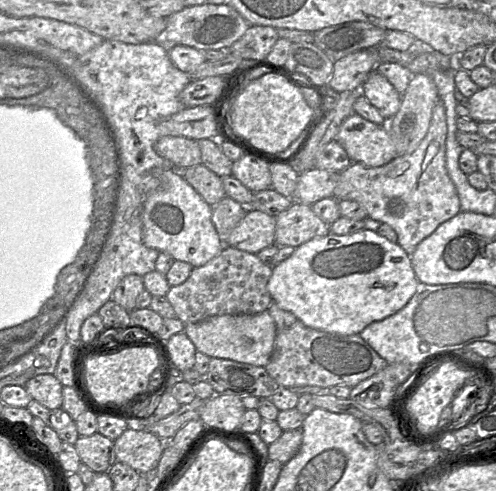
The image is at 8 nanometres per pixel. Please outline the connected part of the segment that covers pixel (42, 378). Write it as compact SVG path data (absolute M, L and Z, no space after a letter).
M40 374L32 377L24 385L32 400L48 410L61 408L63 386L54 374Z

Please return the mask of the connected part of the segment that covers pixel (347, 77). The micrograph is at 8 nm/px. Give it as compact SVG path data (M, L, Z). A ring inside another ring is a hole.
M376 49L351 53L334 62L327 86L338 93L360 91L368 75L380 63Z

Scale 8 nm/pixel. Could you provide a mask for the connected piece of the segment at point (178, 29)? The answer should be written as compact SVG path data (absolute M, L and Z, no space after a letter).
M204 3L188 6L166 18L165 29L155 42L164 47L189 46L201 51L228 48L240 39L251 25L231 6Z

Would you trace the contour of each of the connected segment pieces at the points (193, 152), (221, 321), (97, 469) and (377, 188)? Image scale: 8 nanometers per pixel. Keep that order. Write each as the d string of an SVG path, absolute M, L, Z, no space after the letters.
M163 136L155 143L155 151L178 171L202 164L198 140L182 136Z
M269 311L254 315L220 315L203 321L185 324L186 335L196 350L210 358L220 358L266 367L274 350L277 327Z
M96 432L90 436L79 436L74 447L82 464L94 473L103 473L115 462L113 441Z
M440 101L433 109L426 136L412 153L398 156L381 167L368 167L361 163L352 163L351 166L339 173L333 197L338 201L350 200L359 203L366 210L368 218L393 228L397 234L397 244L411 256L416 247L442 223L461 212L457 190L446 169L446 138L446 112Z

